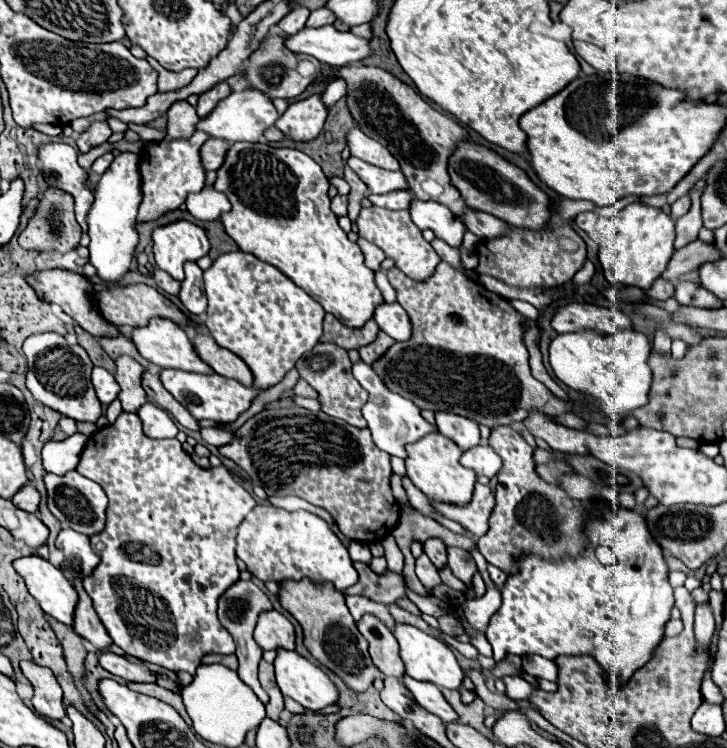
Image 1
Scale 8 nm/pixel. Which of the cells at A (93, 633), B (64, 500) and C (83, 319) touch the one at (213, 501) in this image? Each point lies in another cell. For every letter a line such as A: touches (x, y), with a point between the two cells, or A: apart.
A: touches (96, 612)
B: touches (104, 493)
C: apart

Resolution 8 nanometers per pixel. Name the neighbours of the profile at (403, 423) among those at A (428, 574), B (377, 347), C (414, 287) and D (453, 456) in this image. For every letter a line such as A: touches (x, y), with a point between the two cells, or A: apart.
A: apart
B: touches (366, 363)
C: touches (394, 391)
D: touches (416, 441)

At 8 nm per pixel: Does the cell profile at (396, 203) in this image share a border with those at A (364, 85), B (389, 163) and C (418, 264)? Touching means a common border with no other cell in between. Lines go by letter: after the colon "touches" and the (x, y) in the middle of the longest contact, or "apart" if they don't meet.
A: touches (412, 193)
B: apart
C: touches (390, 209)

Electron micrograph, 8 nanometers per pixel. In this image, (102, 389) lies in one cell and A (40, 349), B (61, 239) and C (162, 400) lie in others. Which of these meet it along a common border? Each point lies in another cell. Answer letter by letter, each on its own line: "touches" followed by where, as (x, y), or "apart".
A: touches (94, 388)
B: apart
C: apart

